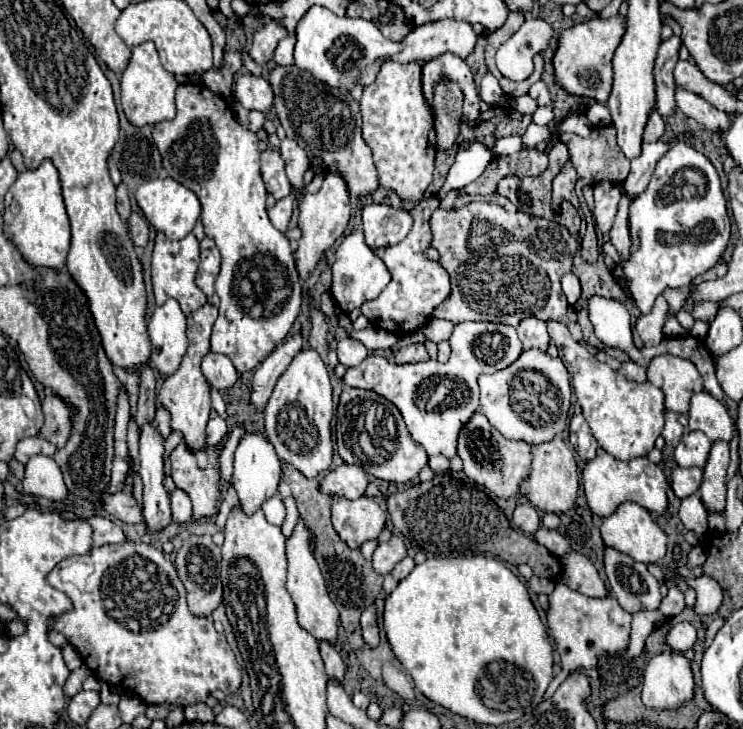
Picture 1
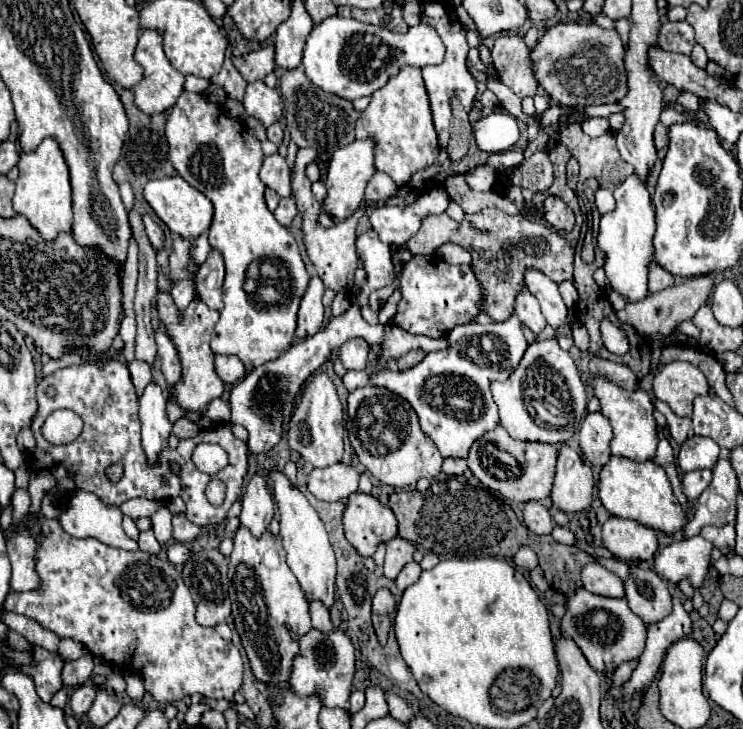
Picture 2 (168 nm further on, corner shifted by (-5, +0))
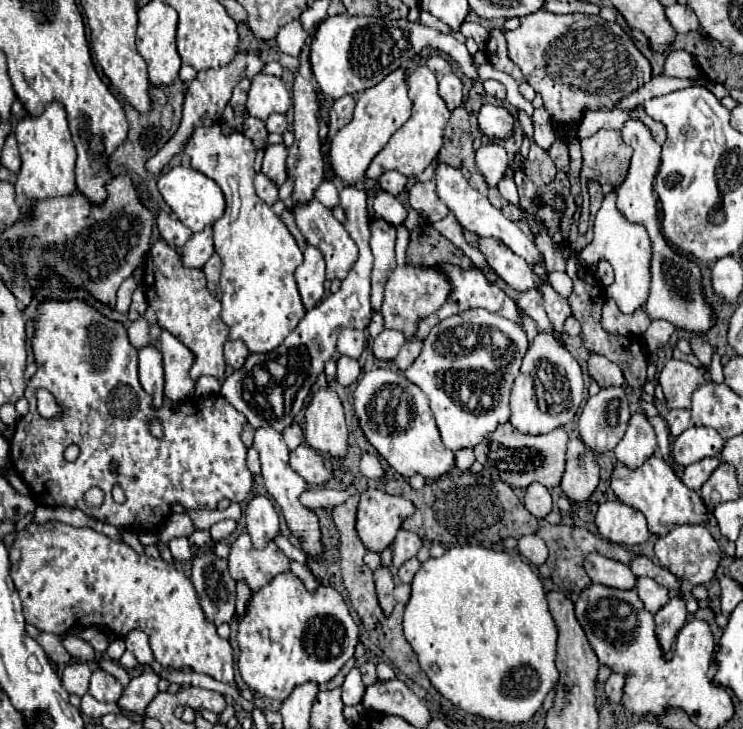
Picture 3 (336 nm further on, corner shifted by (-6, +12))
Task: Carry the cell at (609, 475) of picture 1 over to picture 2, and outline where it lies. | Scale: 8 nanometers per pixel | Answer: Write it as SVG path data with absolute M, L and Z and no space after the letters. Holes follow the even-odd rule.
M611 456L611 460L599 472L599 498L605 510L619 518L631 518L647 524L649 528L673 534L683 530L687 514L683 512L679 500L673 496L669 478L653 460L635 462L623 456Z

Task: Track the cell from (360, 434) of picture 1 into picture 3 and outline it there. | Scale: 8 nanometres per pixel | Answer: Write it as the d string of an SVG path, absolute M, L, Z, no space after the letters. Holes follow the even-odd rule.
M390 368L366 372L356 386L354 408L368 442L404 478L422 474L426 480L434 480L454 468L454 452L440 440L426 394L402 372L394 372Z

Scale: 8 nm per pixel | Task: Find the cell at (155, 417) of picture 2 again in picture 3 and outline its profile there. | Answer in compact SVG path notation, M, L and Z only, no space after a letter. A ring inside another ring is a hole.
M144 346L138 352L138 370L142 388L154 396L154 404L160 406L164 398L164 370L162 370L162 354L154 346Z

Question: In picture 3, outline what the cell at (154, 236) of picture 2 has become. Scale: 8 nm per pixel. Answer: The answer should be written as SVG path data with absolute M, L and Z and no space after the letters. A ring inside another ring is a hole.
M160 212L158 218L156 218L156 224L158 224L158 230L160 230L160 236L174 248L182 248L190 236L192 236L192 230L186 228L178 218L166 214L166 212Z

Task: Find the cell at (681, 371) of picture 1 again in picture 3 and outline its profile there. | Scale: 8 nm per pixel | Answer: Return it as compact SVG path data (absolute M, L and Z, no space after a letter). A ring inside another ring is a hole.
M668 360L658 374L658 382L664 390L666 408L690 408L692 392L706 382L704 372L682 360Z

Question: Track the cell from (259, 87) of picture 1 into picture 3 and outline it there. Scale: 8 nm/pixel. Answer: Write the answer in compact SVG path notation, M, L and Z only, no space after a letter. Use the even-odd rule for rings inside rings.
M260 72L252 80L252 88L248 92L248 102L246 102L246 110L250 116L266 120L274 112L286 114L290 104L292 104L290 94L280 78Z

